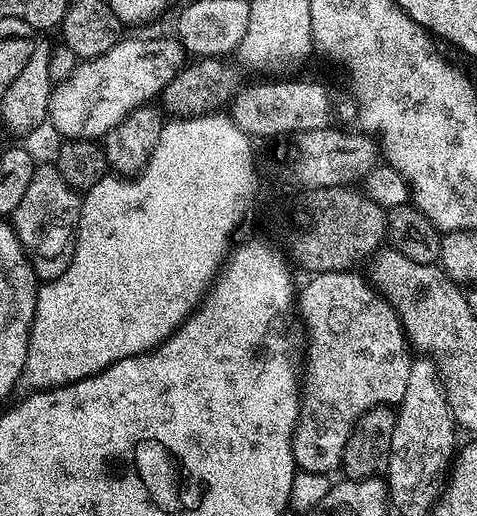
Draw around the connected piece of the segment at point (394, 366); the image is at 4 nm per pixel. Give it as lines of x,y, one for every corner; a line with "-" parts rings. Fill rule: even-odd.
348,271
346,273
316,273
310,278
304,289
300,288
297,293
297,317
303,320
307,328
307,366
301,369
301,396
299,398
299,418
295,424
295,434
291,436
293,443
293,455
296,466
307,473
331,473
338,470
343,464
343,452
345,443
361,415
365,411
375,408
376,405
388,407
398,406
401,399
405,399
405,387
409,384
409,371
413,360
412,350
407,344
407,337
403,334
403,325
399,317
393,311
393,307
387,302
375,286
371,284
366,276
358,277
358,272

